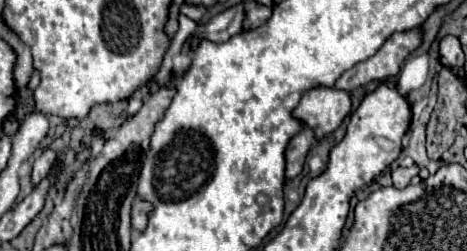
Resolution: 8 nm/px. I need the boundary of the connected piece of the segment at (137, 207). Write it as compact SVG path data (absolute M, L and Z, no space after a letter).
M140 199L134 201L134 205L132 205L132 229L134 231L142 231L146 227L146 215L150 209L152 209L150 203L144 203Z

